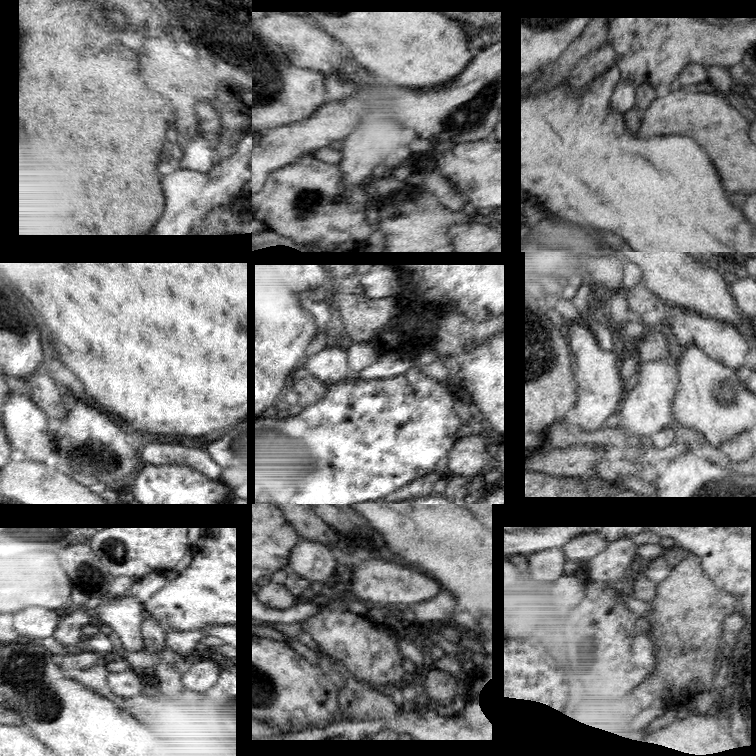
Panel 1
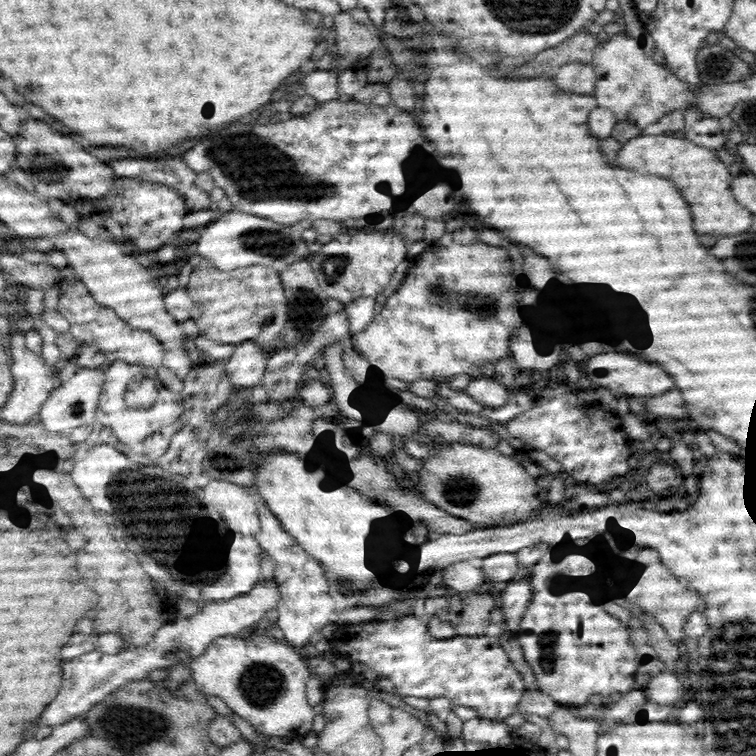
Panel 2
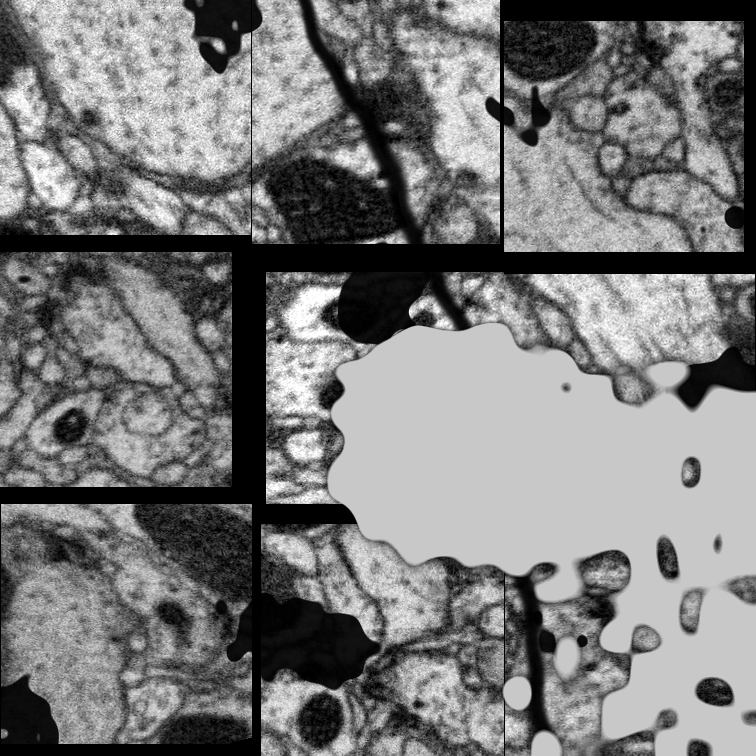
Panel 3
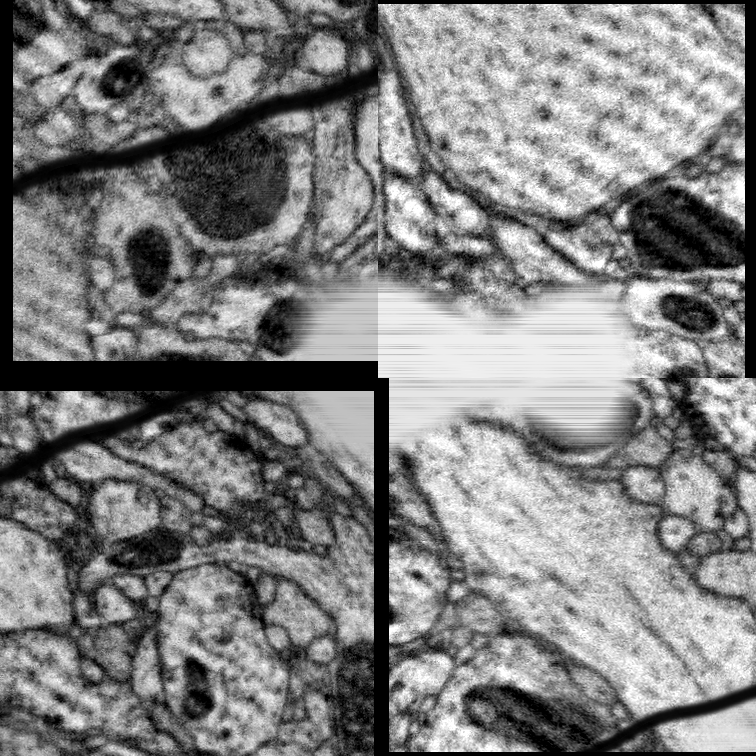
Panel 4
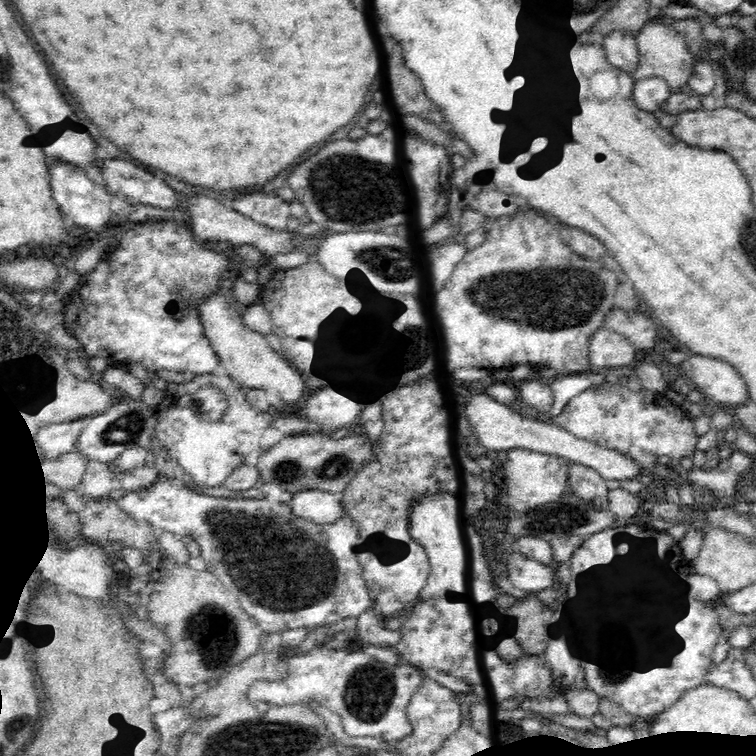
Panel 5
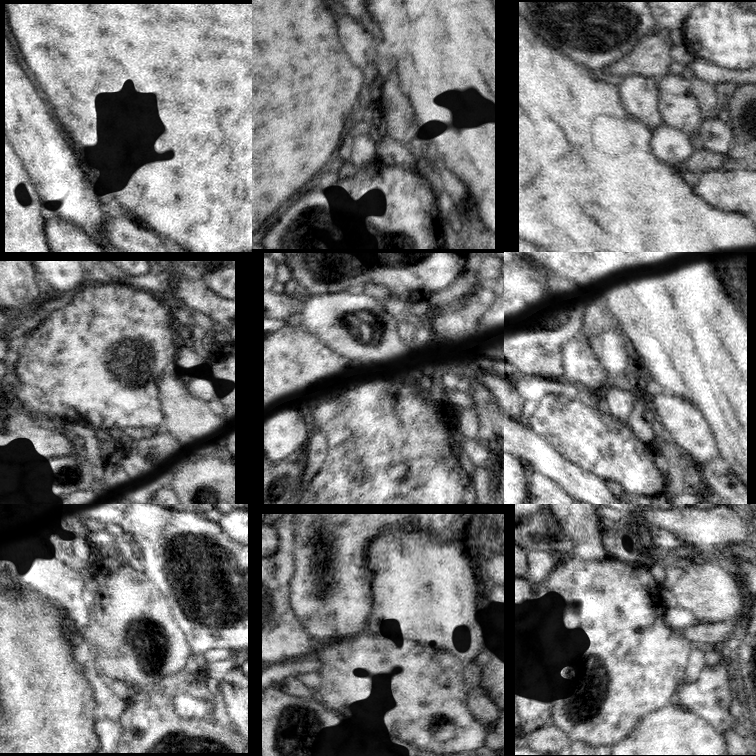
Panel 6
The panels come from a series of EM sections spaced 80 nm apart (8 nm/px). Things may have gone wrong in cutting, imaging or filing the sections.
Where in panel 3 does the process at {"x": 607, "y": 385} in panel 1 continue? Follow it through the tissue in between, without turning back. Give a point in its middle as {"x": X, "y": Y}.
{"x": 36, "y": 398}

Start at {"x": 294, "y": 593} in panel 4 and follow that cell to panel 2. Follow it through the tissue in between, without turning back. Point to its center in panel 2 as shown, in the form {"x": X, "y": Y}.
{"x": 649, "y": 584}

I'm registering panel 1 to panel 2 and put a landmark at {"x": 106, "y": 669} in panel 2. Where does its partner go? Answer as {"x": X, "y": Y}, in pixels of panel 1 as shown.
{"x": 197, "y": 188}

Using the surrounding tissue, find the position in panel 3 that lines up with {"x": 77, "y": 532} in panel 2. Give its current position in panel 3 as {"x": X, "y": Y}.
{"x": 108, "y": 556}

